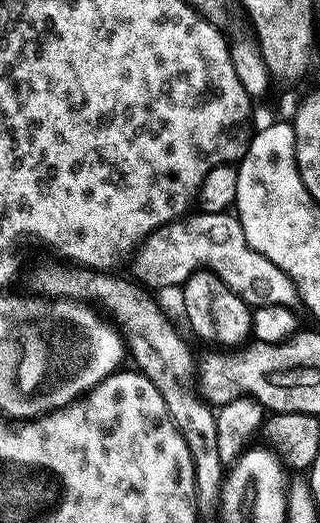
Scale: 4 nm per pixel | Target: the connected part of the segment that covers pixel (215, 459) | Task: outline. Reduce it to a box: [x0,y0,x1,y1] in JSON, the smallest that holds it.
[79,271,225,506]

